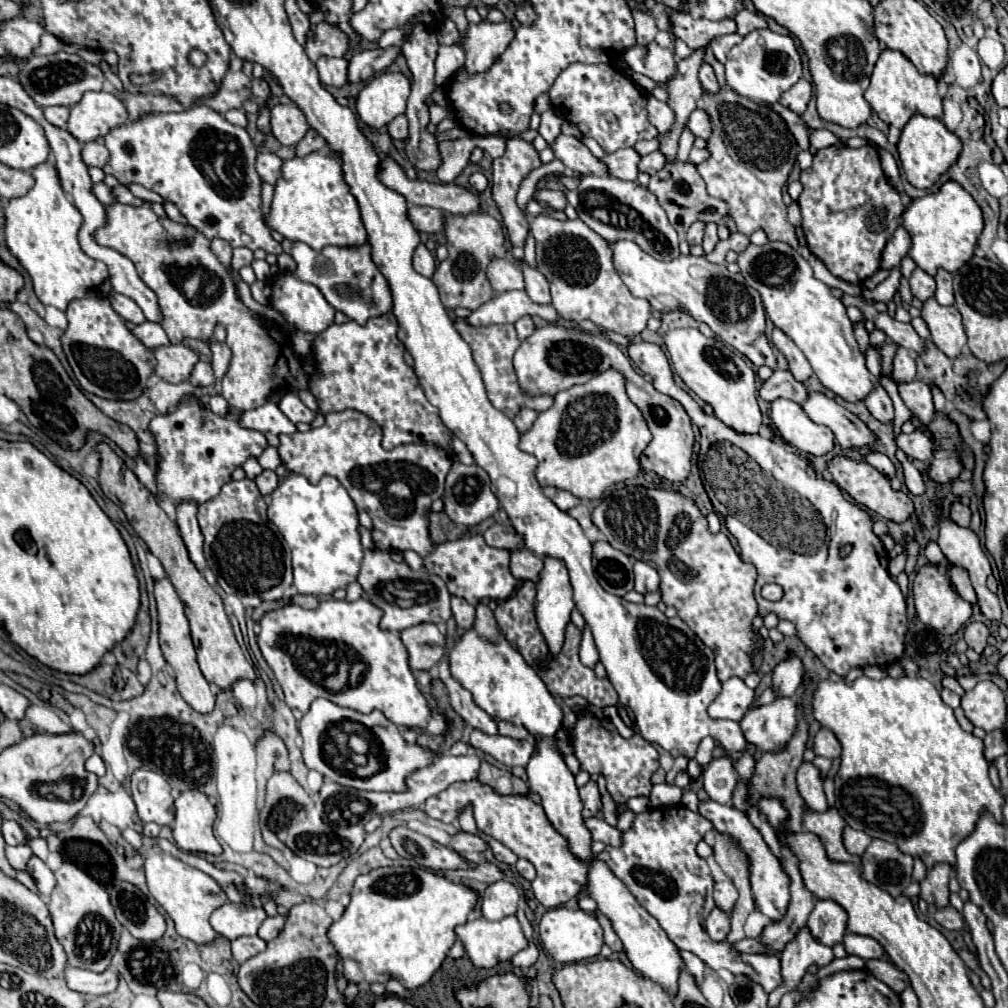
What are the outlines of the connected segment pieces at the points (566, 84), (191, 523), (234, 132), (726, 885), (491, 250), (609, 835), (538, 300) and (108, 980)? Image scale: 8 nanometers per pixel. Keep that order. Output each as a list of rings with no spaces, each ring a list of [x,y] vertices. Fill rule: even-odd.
[[[571,64],[567,66],[549,88],[551,104],[557,112],[557,102],[561,104],[561,116],[575,124],[583,136],[597,140],[597,144],[607,152],[619,148],[629,148],[639,140],[651,140],[657,136],[653,124],[649,124],[645,110],[645,94],[625,78],[611,64]]]
[[[181,500],[177,504],[177,524],[183,536],[183,542],[191,554],[191,560],[199,570],[205,568],[205,558],[203,558],[203,536],[197,524],[197,504],[193,500]]]
[[[191,106],[189,110],[175,114],[149,112],[139,116],[135,122],[121,124],[121,128],[113,128],[105,134],[105,146],[109,150],[109,160],[103,168],[105,174],[115,176],[121,184],[141,184],[165,200],[175,204],[181,214],[189,220],[193,228],[197,228],[205,238],[223,238],[233,248],[245,246],[249,250],[263,248],[269,254],[281,254],[283,248],[273,240],[271,230],[263,222],[261,212],[261,178],[255,172],[255,156],[257,148],[251,142],[245,128],[229,124],[219,112],[209,106]]]
[[[717,882],[717,884],[715,884],[715,894],[713,894],[715,906],[721,908],[723,912],[731,914],[731,910],[735,908],[737,896],[739,896],[739,894],[737,894],[737,890],[735,890],[735,886],[733,886],[731,882]]]
[[[483,212],[471,214],[445,214],[445,236],[447,236],[447,250],[449,256],[439,264],[433,274],[433,282],[439,288],[441,302],[445,308],[467,308],[477,310],[481,304],[493,298],[491,284],[485,276],[489,266],[489,258],[499,256],[507,258],[509,252],[503,240],[501,224]]]
[[[587,818],[585,820],[587,830],[591,832],[591,840],[603,842],[603,844],[611,844],[611,846],[619,846],[621,844],[621,832],[613,826],[609,826],[605,820],[601,818]]]
[[[515,262],[523,274],[525,274],[525,284],[527,284],[527,294],[535,304],[551,304],[549,296],[549,282],[537,268],[529,268],[525,262]]]
[[[67,966],[65,972],[63,972],[63,980],[67,982],[67,986],[73,992],[89,994],[89,996],[109,994],[117,988],[117,974],[111,972],[111,970],[105,970],[103,974],[97,974],[97,972]]]

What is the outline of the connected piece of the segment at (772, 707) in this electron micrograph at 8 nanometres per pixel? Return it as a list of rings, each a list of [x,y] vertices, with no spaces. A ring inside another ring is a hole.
[[[777,698],[767,706],[749,710],[741,720],[741,732],[749,744],[763,752],[783,752],[795,736],[795,714],[791,698]]]

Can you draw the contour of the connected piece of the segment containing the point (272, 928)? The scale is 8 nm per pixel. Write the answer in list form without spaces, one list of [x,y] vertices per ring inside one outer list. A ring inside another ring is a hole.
[[[275,916],[275,918],[265,918],[265,922],[259,928],[259,938],[263,938],[265,942],[271,942],[279,936],[281,928],[285,924],[285,916]]]

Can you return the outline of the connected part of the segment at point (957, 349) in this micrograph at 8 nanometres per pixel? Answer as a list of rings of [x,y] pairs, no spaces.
[[[929,298],[923,302],[921,318],[925,320],[933,344],[947,354],[949,358],[955,358],[967,350],[967,336],[961,322],[961,314],[955,306],[941,306],[935,298]]]

